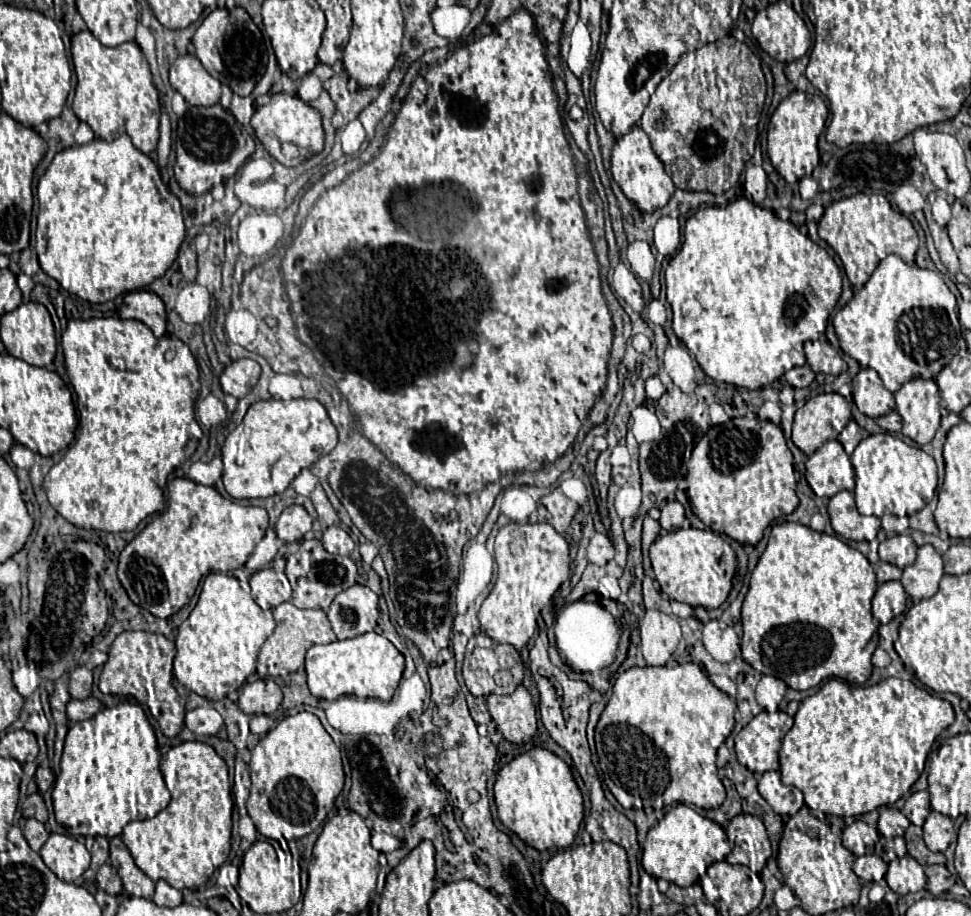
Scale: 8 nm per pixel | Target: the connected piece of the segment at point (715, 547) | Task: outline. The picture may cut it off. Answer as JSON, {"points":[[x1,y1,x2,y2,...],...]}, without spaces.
{"points":[[677,529,659,535,649,549,655,579,661,585,661,593,669,599,687,603,691,607,703,607,707,611,717,609,731,591,731,581,737,571,737,557,731,545,715,531,709,529]]}

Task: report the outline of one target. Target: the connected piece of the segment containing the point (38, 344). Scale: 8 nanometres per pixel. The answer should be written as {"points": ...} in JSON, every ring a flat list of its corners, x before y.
{"points":[[33,301,21,303,15,311,5,313,1,317,1,341,9,355,35,367,49,367,57,351,57,339,55,339,51,315,41,303,33,303]]}

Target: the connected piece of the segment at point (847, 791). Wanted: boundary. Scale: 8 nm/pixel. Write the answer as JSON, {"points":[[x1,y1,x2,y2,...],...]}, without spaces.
{"points":[[889,677,877,685,862,687,831,679,815,695,803,699,795,715,795,725,783,737,779,751,781,781,803,791,807,807,819,809,825,815,859,817,877,807,891,807,919,779,937,735,953,719,955,713,949,701,919,689,911,681]]}

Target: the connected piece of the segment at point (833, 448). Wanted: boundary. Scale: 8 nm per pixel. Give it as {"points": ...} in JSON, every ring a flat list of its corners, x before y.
{"points":[[839,441,823,443,807,459,805,477,817,497,833,497,839,491,855,489,853,465]]}

